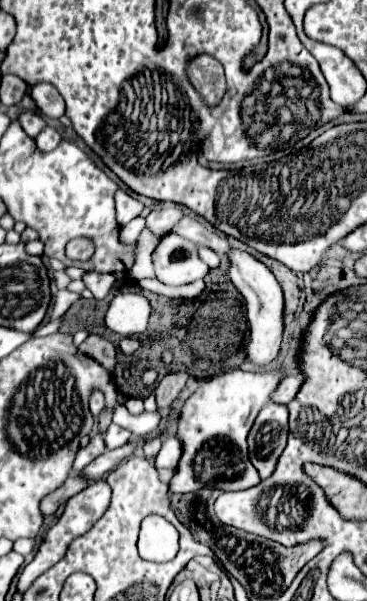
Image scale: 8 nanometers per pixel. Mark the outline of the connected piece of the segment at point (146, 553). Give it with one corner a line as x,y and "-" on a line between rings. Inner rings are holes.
150,515
141,523
137,548
146,561
170,561
178,553
178,531
164,517

